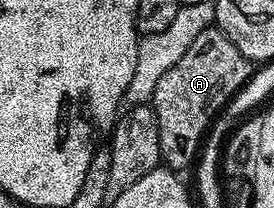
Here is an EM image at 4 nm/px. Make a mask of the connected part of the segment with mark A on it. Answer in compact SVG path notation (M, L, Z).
M213 25L198 33L186 57L182 57L182 61L178 61L178 65L174 65L174 69L170 69L162 81L158 81L158 89L154 89L150 100L152 112L158 121L158 145L163 166L169 171L184 173L188 166L189 170L197 162L201 146L218 112L228 106L229 100L251 78L253 72L252 60L242 57L242 53L238 53L238 45L234 45L234 41L230 41L230 37L226 37L219 27Z

